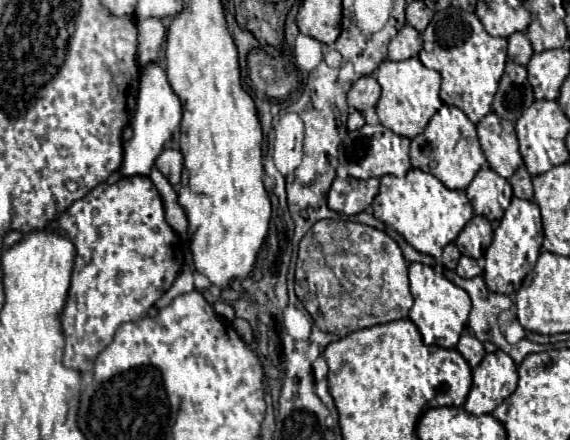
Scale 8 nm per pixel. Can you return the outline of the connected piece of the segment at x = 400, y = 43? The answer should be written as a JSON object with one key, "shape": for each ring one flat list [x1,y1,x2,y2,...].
{"shape":[[405,24,405,28,401,28,401,32,397,32,397,36,389,42,387,58,391,61,407,60,419,54,419,50,423,48,423,40,421,34]]}

